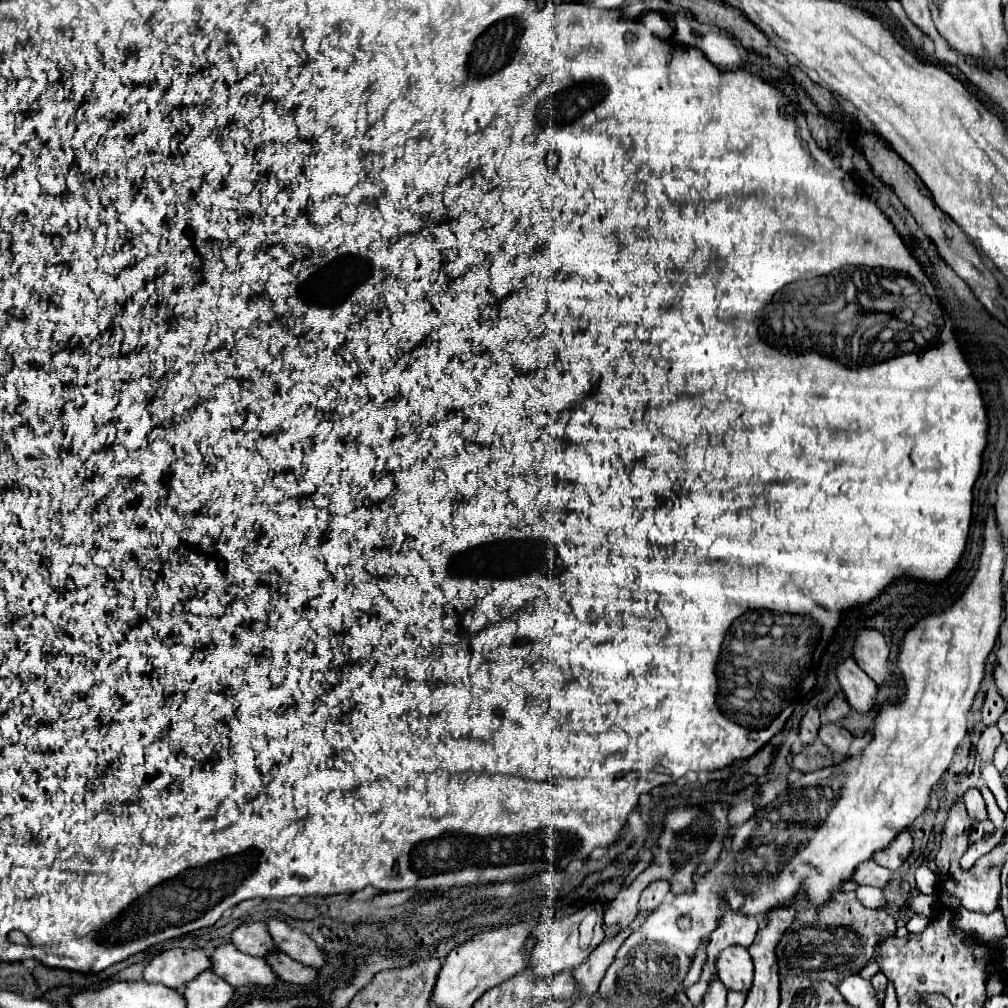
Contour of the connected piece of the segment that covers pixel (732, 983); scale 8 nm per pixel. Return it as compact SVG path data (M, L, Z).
M729 946L719 952L717 974L729 990L749 990L753 982L753 960L745 946Z

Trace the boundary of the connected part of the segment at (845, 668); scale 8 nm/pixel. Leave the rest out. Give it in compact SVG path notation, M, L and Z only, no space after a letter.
M845 658L835 666L837 680L843 688L843 694L847 702L857 710L857 712L867 712L875 706L875 696L877 696L877 686L871 682L871 678L857 666L855 658Z

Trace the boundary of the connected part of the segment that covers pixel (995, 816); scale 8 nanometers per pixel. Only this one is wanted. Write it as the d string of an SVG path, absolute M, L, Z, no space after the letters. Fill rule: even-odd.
M982 785L979 788L979 790L984 798L984 801L985 801L985 804L987 807L988 818L990 818L992 820L992 822L994 823L994 826L995 826L995 828L992 832L985 834L984 838L987 839L993 834L993 832L995 832L1002 826L1003 821L1005 819L1005 815L998 807L993 794L991 793L991 791L989 790L989 788L986 785Z

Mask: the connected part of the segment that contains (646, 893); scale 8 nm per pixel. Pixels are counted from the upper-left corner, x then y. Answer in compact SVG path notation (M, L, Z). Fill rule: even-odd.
M657 880L657 882L651 882L643 892L641 892L641 900L639 900L639 910L643 912L651 912L655 910L663 896L669 892L669 884L665 880Z

